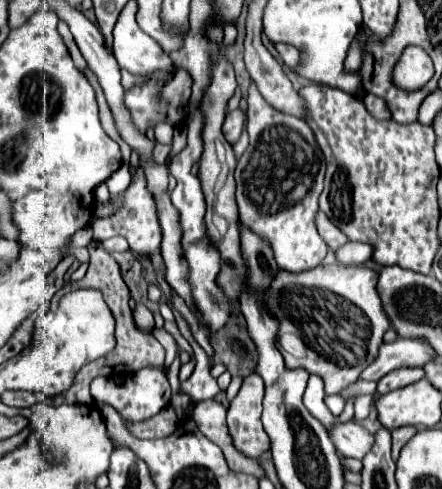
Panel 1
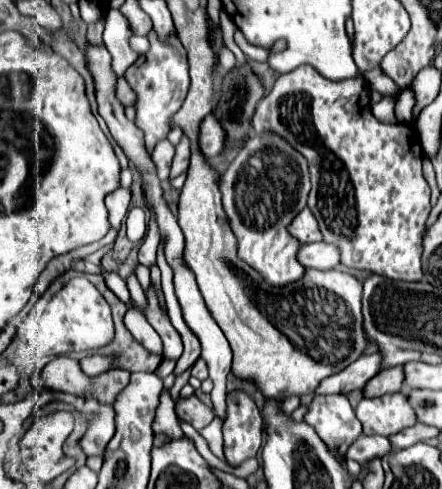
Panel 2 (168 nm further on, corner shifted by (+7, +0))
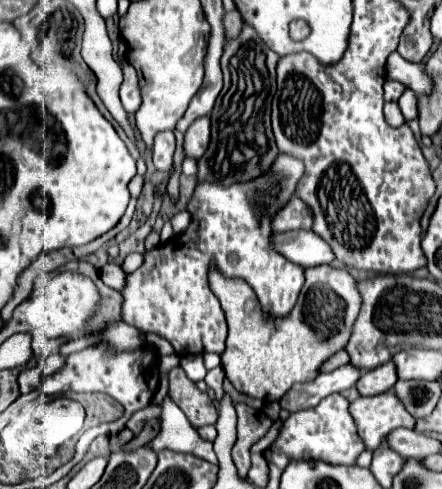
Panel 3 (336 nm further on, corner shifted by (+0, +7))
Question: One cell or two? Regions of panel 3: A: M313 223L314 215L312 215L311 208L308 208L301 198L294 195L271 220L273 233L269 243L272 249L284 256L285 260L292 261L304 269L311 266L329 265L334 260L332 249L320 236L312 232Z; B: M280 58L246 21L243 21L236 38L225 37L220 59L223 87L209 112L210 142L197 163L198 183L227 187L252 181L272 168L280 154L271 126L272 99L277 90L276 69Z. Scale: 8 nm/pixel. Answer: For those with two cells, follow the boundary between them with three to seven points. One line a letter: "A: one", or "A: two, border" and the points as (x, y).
A: two, border (311, 229), (292, 230), (273, 231)
B: one

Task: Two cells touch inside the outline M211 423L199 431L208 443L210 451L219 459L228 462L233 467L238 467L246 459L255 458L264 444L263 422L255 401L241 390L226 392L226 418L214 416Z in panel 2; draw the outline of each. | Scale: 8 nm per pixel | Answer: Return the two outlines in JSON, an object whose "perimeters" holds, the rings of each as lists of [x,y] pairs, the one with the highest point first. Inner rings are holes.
{"perimeters":[[[[245,391],[226,392],[226,418],[222,426],[222,432],[224,456],[229,465],[238,467],[246,459],[257,456],[258,451],[262,449],[262,444],[264,444],[263,422],[264,419],[259,413],[255,401]]],[[[214,416],[213,418],[207,427],[199,431],[199,435],[207,441],[210,451],[219,459],[226,462],[227,460],[223,451],[224,439],[222,432],[224,420],[218,416]]]]}

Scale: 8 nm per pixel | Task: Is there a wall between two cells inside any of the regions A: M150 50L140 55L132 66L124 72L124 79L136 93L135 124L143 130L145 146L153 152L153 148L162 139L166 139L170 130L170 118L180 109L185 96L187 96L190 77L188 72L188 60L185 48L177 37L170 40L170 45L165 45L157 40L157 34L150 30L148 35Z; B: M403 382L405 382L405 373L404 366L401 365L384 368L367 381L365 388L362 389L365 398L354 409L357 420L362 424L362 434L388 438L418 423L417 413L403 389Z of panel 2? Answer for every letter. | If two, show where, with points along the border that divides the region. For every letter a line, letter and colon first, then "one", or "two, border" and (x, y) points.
A: one
B: two, border (402, 389), (383, 394), (365, 398)

